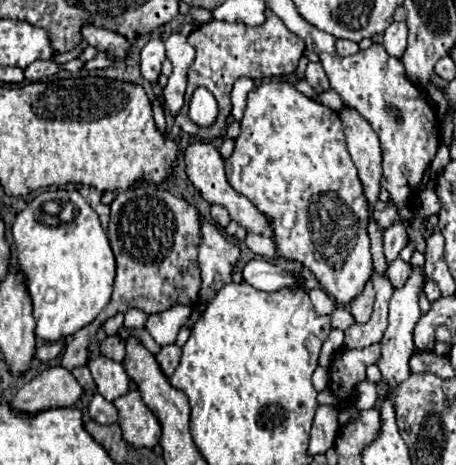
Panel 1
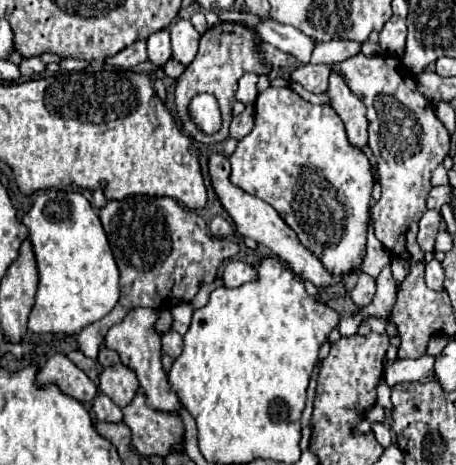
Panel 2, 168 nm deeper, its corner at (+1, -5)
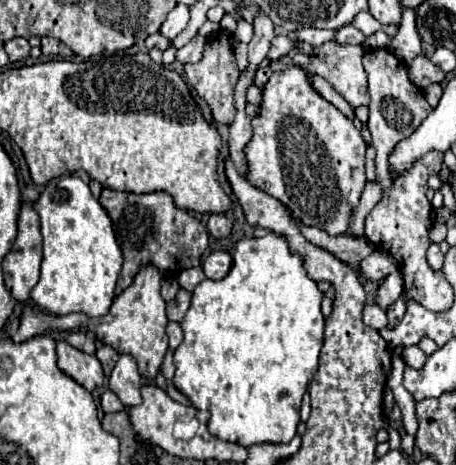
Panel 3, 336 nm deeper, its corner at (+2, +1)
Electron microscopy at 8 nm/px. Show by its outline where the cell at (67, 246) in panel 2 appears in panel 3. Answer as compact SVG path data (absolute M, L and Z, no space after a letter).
M72 174L50 180L34 208L42 220L44 256L42 274L30 298L40 310L56 316L72 312L104 316L112 306L122 268L122 250L116 242L108 212L92 196L88 184Z

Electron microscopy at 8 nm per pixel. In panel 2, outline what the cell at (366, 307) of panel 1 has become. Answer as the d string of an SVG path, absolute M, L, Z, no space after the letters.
M359 282L353 290L351 290L351 300L355 302L355 306L361 310L365 308L371 300L373 300L373 294L375 294L375 286L371 282Z

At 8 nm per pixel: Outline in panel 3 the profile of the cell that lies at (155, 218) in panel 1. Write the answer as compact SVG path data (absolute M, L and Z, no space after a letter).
M104 188L100 194L100 204L110 214L118 244L124 252L124 264L118 278L116 294L120 294L132 284L134 274L144 264L156 264L170 276L174 276L182 268L200 266L200 258L208 248L208 230L186 210L176 208L170 194L166 192L132 194Z

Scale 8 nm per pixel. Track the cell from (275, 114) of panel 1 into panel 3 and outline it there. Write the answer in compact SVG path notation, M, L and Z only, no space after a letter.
M290 64L282 72L274 72L262 90L262 104L258 116L252 120L254 136L246 146L248 176L246 180L278 198L298 220L308 226L318 226L332 236L344 234L350 216L358 206L362 188L366 184L364 152L366 142L360 130L334 104L326 102L310 84L310 74L304 68Z

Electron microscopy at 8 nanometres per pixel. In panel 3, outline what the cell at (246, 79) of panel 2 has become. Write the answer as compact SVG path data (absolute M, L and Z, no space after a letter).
M240 42L236 48L234 48L234 56L236 56L236 64L240 70L244 70L248 66L248 44Z

